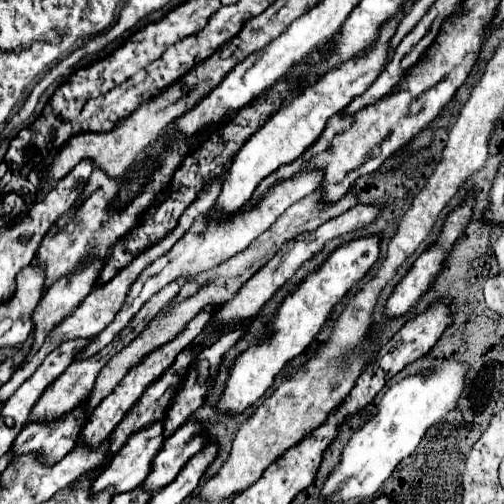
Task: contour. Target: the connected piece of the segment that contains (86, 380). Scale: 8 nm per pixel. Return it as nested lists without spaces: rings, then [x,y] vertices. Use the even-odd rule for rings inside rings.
[[[117,337],[107,349],[83,361],[75,361],[75,365],[71,365],[71,369],[67,369],[67,373],[63,373],[63,377],[59,377],[59,381],[55,381],[55,385],[51,385],[47,393],[43,393],[31,417],[39,417],[39,413],[47,413],[47,417],[55,417],[55,413],[65,413],[67,409],[71,409],[71,405],[75,405],[75,401],[87,397],[95,385],[99,371],[121,349],[123,343],[121,337]]]

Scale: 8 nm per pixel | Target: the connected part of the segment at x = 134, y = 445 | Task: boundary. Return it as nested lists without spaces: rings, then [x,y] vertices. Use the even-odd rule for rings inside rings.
[[[157,421],[155,425],[149,425],[137,433],[133,433],[127,443],[113,455],[111,463],[99,473],[99,477],[93,483],[93,493],[99,493],[103,489],[107,489],[109,485],[115,487],[115,493],[125,493],[135,489],[137,485],[141,485],[145,481],[145,477],[151,473],[151,465],[153,465],[153,457],[159,453],[159,449],[163,447],[163,421]]]

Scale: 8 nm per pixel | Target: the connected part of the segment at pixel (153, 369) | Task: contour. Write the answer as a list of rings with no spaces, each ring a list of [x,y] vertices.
[[[207,305],[195,319],[191,319],[191,321],[185,325],[185,329],[183,329],[173,341],[169,341],[169,343],[161,345],[159,349],[151,351],[151,353],[145,355],[135,367],[131,367],[129,373],[123,377],[123,381],[115,387],[115,391],[113,391],[109,397],[105,397],[105,399],[95,407],[95,413],[91,413],[91,421],[87,421],[87,429],[83,431],[83,437],[79,437],[79,441],[91,441],[91,445],[99,445],[99,441],[103,441],[103,437],[109,437],[109,435],[113,433],[113,429],[119,425],[119,421],[127,415],[127,411],[141,399],[143,391],[145,391],[151,383],[155,383],[155,381],[173,365],[175,357],[205,329],[205,325],[213,319],[213,315],[215,315],[217,309],[219,309],[219,305]]]

